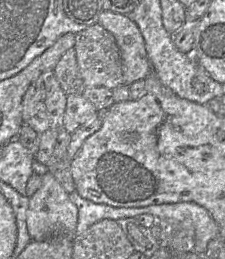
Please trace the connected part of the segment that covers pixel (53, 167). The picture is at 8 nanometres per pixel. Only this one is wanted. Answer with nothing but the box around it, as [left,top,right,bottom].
[46,130,75,194]

